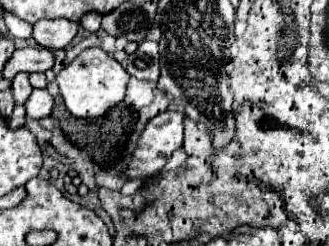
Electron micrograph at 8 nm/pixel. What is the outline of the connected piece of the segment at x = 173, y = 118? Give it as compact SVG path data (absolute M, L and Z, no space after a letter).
M164 111L150 119L138 145L134 149L132 161L128 163L130 179L152 179L160 175L172 153L182 147L184 113Z

